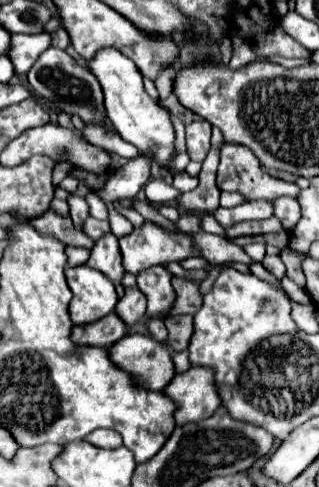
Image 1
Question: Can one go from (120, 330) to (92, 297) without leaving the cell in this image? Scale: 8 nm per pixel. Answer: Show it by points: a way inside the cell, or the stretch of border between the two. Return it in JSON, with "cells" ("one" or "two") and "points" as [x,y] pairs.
{"cells":"two","points":[[73,326],[88,325],[88,323],[95,323],[96,321],[102,319],[102,317],[105,317],[106,315],[115,312]]}

